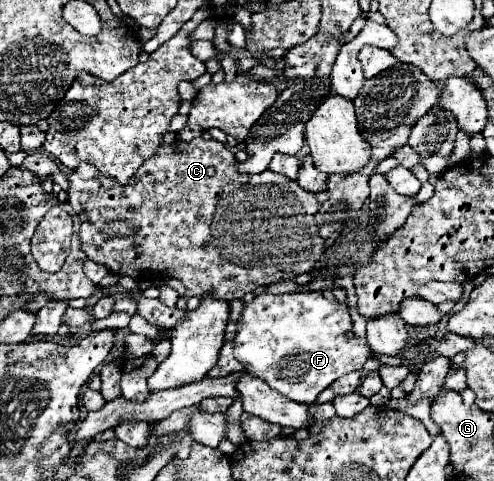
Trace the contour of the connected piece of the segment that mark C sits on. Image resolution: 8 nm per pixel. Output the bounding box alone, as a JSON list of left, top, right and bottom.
[68,137,324,301]

